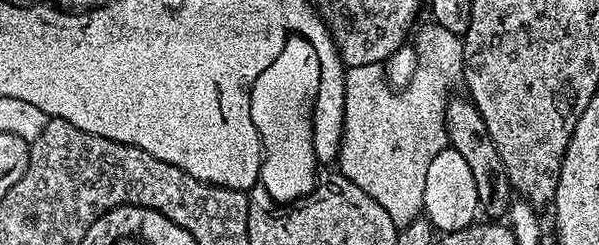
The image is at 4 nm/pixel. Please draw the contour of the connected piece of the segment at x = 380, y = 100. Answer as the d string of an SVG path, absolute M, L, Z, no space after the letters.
M429 23L417 37L415 48L418 66L412 81L402 89L396 89L387 77L383 63L369 63L366 66L347 67L344 79L344 133L341 136L339 167L342 172L353 173L357 186L383 207L398 228L406 226L422 216L425 199L425 182L428 168L435 156L449 146L449 132L446 131L446 107L453 90L464 80L465 60L462 55L464 42L455 33Z

